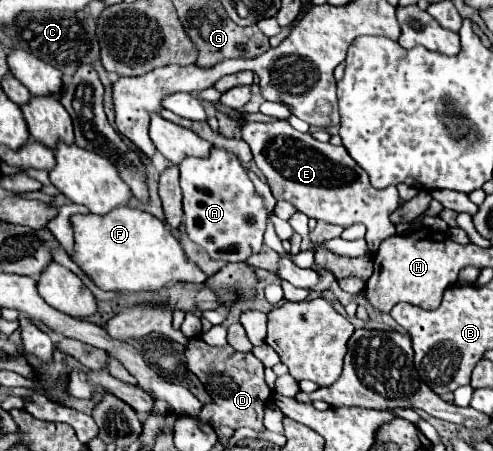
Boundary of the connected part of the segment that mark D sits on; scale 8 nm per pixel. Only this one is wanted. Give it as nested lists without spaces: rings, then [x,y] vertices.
[[[191,337],[185,347],[187,367],[191,373],[199,377],[205,385],[207,393],[213,397],[211,405],[205,405],[199,413],[199,419],[209,423],[213,429],[227,425],[231,429],[249,427],[255,431],[263,431],[263,409],[267,401],[271,401],[271,389],[263,379],[263,363],[251,353],[239,353],[231,345],[211,347],[201,337]]]

